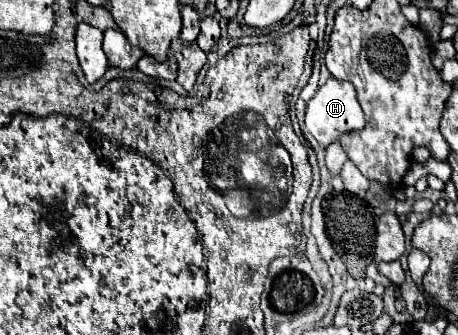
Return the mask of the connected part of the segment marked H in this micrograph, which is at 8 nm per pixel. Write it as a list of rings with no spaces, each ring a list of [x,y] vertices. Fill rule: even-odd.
[[[333,77],[325,85],[319,87],[315,97],[305,107],[305,127],[323,147],[331,145],[333,141],[339,141],[339,137],[347,131],[363,129],[365,123],[367,121],[361,111],[359,101],[357,101],[355,87],[351,87],[351,83],[347,83],[347,81],[337,81]]]

